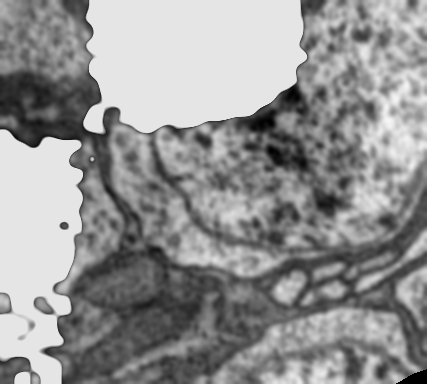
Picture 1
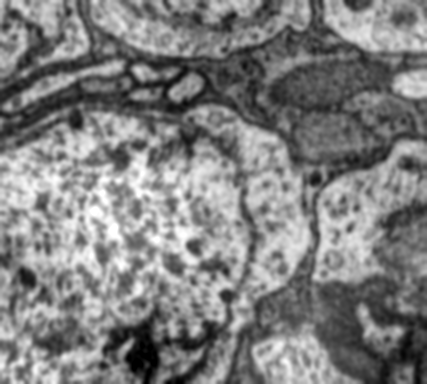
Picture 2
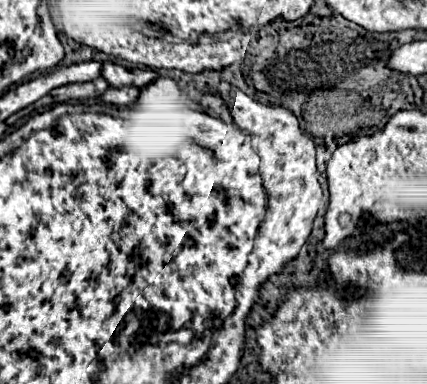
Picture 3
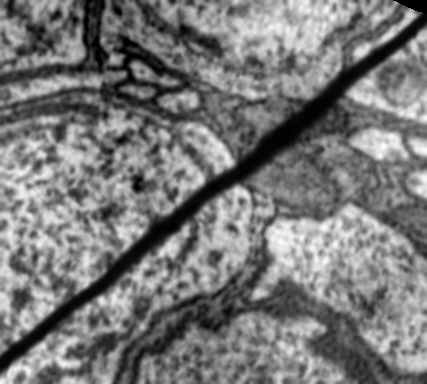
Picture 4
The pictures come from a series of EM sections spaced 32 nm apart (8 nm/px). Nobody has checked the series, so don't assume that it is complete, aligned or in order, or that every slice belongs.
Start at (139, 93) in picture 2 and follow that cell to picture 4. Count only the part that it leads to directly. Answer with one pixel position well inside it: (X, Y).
(132, 91)

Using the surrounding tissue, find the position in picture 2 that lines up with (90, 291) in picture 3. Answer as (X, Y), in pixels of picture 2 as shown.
(101, 269)

